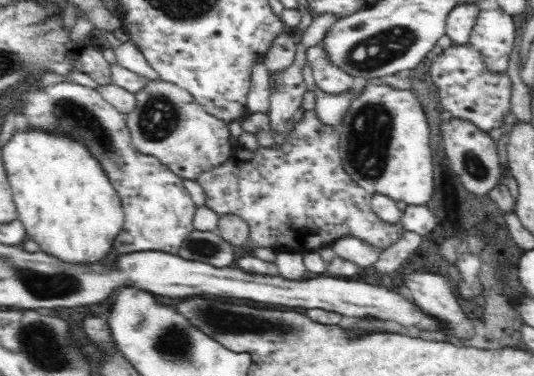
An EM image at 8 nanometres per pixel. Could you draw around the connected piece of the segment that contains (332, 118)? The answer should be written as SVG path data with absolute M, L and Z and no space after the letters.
M304 69L303 76L308 89L318 95L315 112L318 114L318 118L321 118L322 124L325 122L330 126L339 126L345 116L345 112L351 108L351 100L353 100L355 96L354 92L337 97L327 95L319 91L310 71Z

